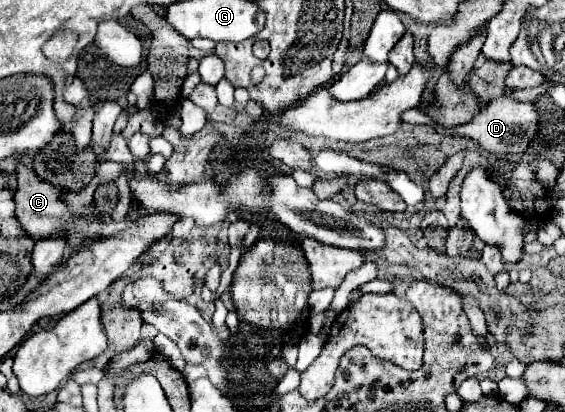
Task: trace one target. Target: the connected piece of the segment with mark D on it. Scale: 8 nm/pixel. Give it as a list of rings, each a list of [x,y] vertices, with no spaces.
[[[509,96],[497,98],[489,104],[483,104],[479,114],[465,126],[459,126],[455,130],[443,130],[441,126],[437,126],[441,132],[449,132],[449,134],[463,134],[469,136],[473,140],[477,140],[481,144],[483,150],[495,154],[495,152],[503,152],[503,150],[515,150],[515,152],[523,152],[527,148],[527,144],[531,142],[531,138],[537,132],[537,110],[533,102],[517,102]]]

